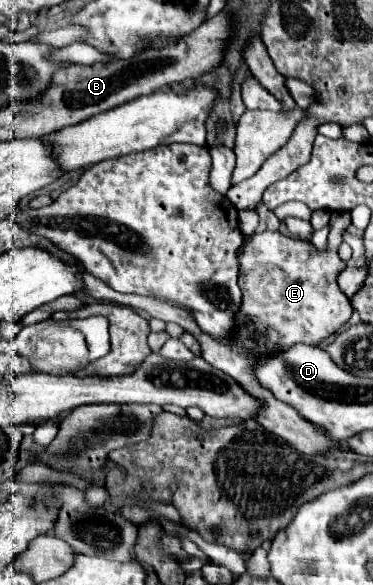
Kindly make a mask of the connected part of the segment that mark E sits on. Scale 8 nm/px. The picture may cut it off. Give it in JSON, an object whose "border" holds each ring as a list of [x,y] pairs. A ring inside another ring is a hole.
{"border":[[[331,212],[329,221],[329,240],[327,248],[319,250],[309,240],[285,236],[281,232],[261,232],[251,234],[249,240],[241,246],[237,252],[239,260],[239,286],[243,292],[243,304],[235,316],[235,332],[231,332],[231,338],[223,344],[215,340],[213,336],[205,334],[197,324],[191,312],[155,300],[155,298],[143,298],[135,294],[121,294],[103,284],[99,278],[91,274],[83,274],[83,292],[89,294],[95,300],[103,302],[117,302],[131,308],[141,308],[149,316],[159,318],[163,322],[175,322],[189,334],[197,338],[201,344],[201,358],[207,360],[213,368],[219,368],[221,372],[233,376],[237,384],[251,396],[255,396],[261,402],[259,412],[255,414],[255,420],[271,434],[281,436],[285,442],[289,442],[293,448],[305,454],[321,454],[335,446],[319,428],[315,428],[311,422],[303,420],[289,404],[283,404],[277,400],[267,388],[263,388],[255,376],[253,368],[261,358],[275,356],[279,352],[285,352],[293,344],[309,344],[319,346],[327,336],[337,332],[349,318],[351,318],[351,302],[345,294],[341,294],[337,286],[337,276],[345,268],[345,262],[337,256],[337,248],[343,242],[343,230],[351,224],[351,212]]]}

